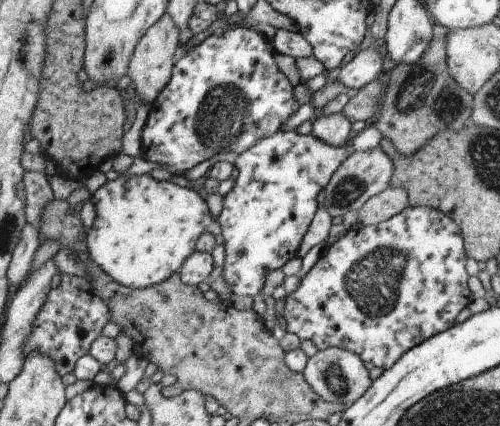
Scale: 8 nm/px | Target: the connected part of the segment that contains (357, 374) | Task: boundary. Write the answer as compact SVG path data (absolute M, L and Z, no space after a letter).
M342 348L318 350L314 356L307 359L301 374L322 401L339 403L344 409L350 407L372 383L369 370L364 367L360 358Z

